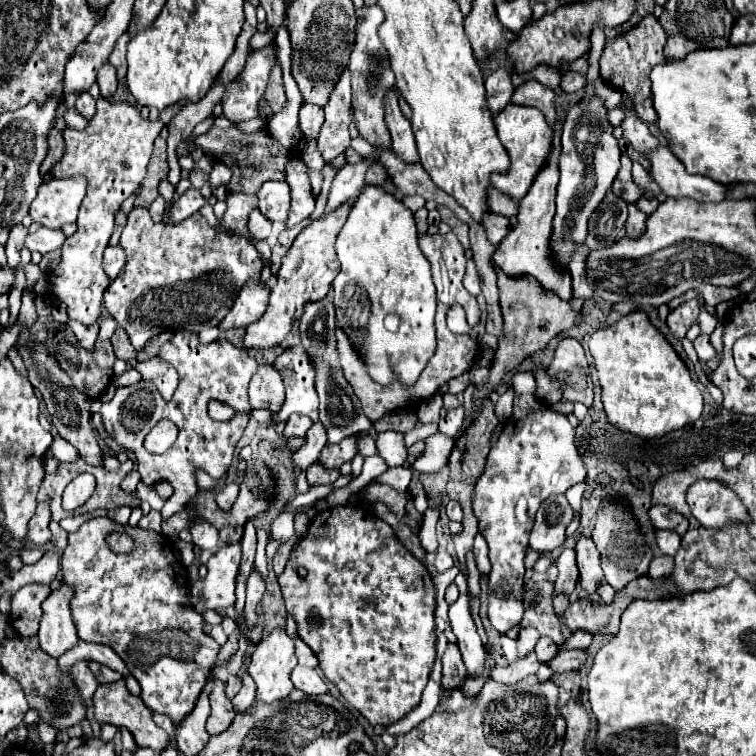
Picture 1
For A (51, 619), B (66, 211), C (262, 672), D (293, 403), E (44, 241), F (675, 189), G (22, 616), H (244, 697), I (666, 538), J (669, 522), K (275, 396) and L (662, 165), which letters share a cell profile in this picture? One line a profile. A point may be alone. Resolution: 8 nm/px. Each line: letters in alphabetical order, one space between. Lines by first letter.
A
B
C
D
E
F L
G
H
I
J
K

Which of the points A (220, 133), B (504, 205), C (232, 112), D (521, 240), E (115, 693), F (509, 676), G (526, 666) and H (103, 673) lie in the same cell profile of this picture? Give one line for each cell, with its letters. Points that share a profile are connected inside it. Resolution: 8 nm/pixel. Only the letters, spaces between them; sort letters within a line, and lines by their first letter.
A
B
C
D
E
F G
H

